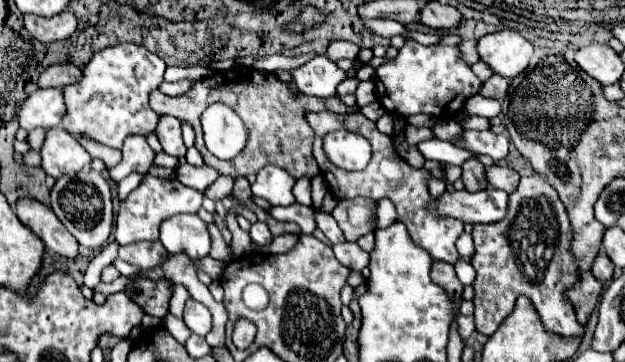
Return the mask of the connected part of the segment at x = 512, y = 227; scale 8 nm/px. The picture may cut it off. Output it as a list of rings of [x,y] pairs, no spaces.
[[[521,177],[519,187],[511,193],[509,215],[503,221],[473,227],[475,253],[471,265],[477,271],[475,289],[475,325],[483,335],[493,335],[503,319],[513,311],[515,299],[527,295],[537,307],[549,333],[561,337],[583,337],[585,329],[577,323],[573,307],[563,299],[563,291],[575,283],[577,265],[569,253],[573,231],[557,191],[543,177]]]

